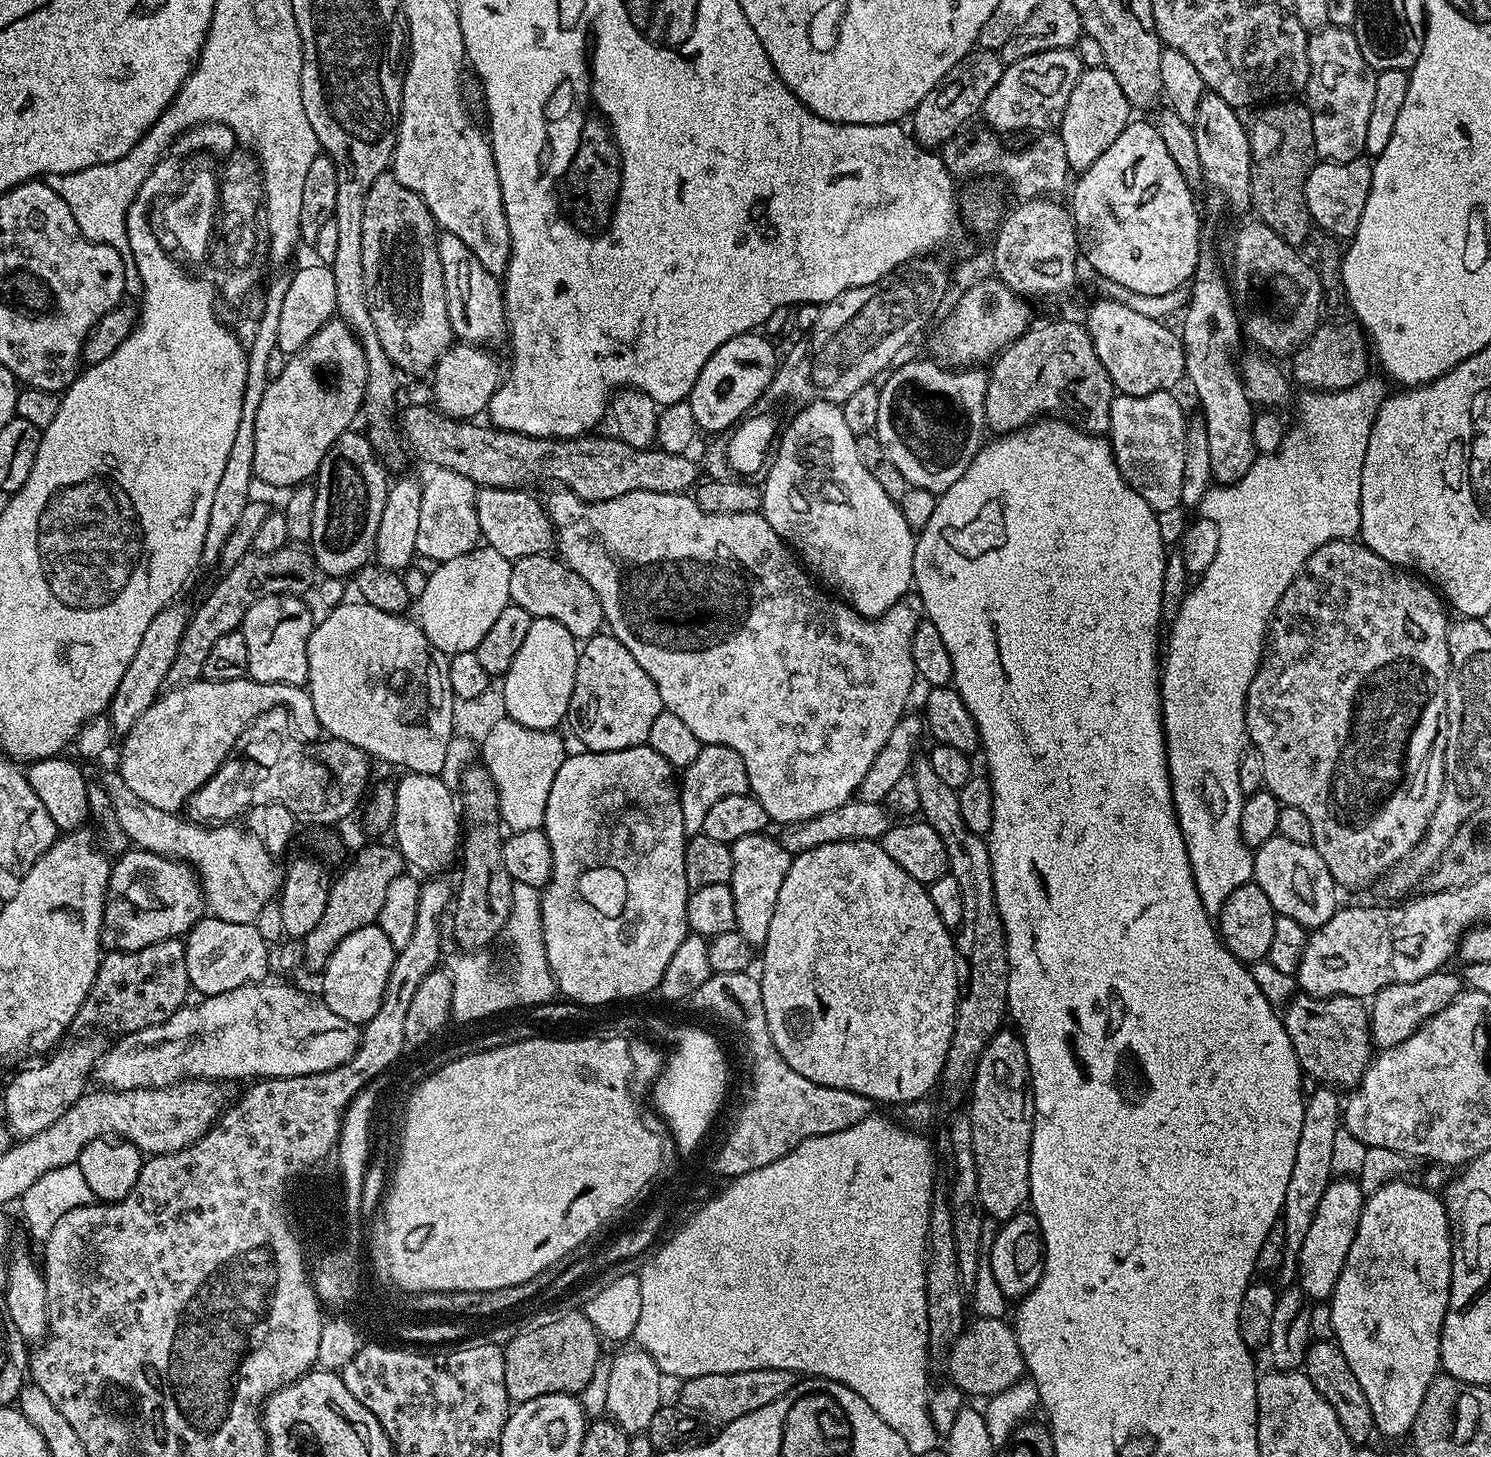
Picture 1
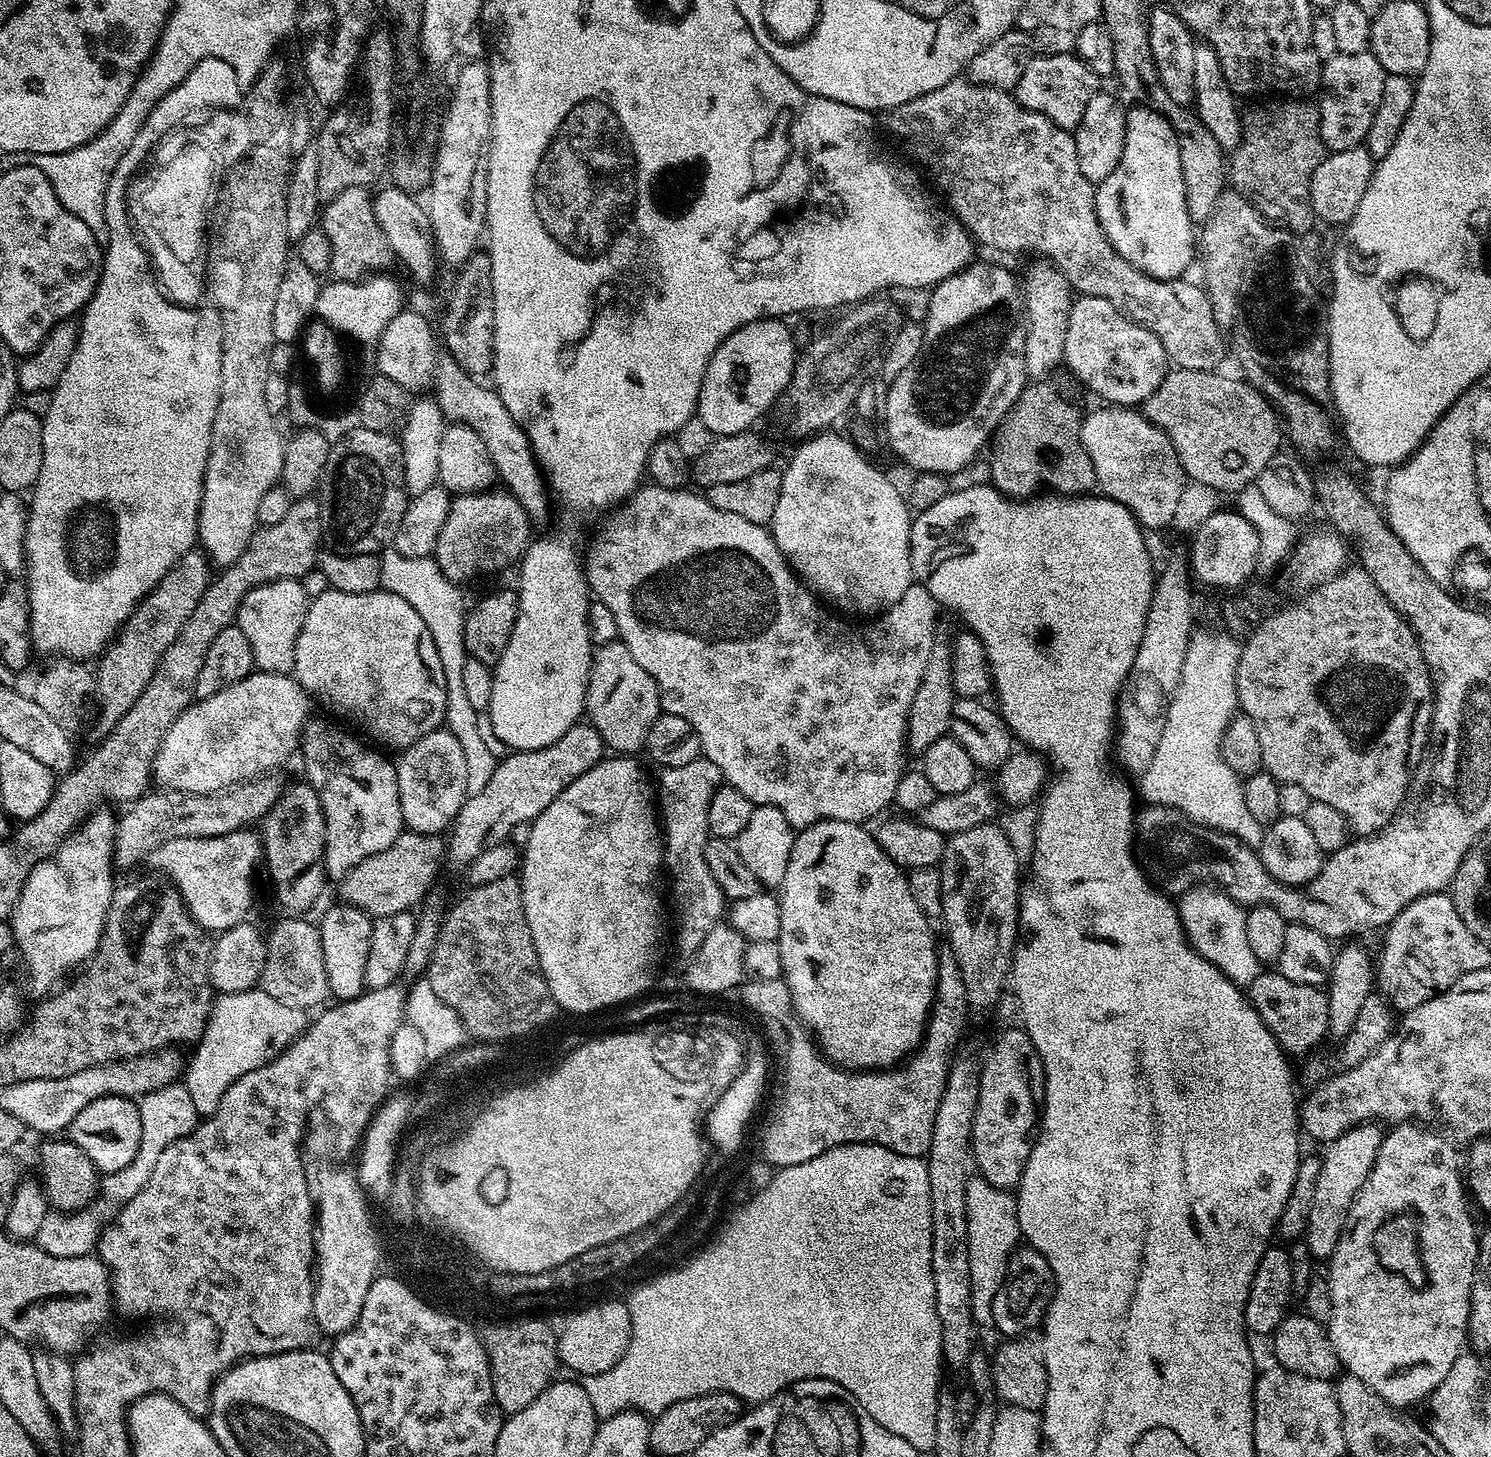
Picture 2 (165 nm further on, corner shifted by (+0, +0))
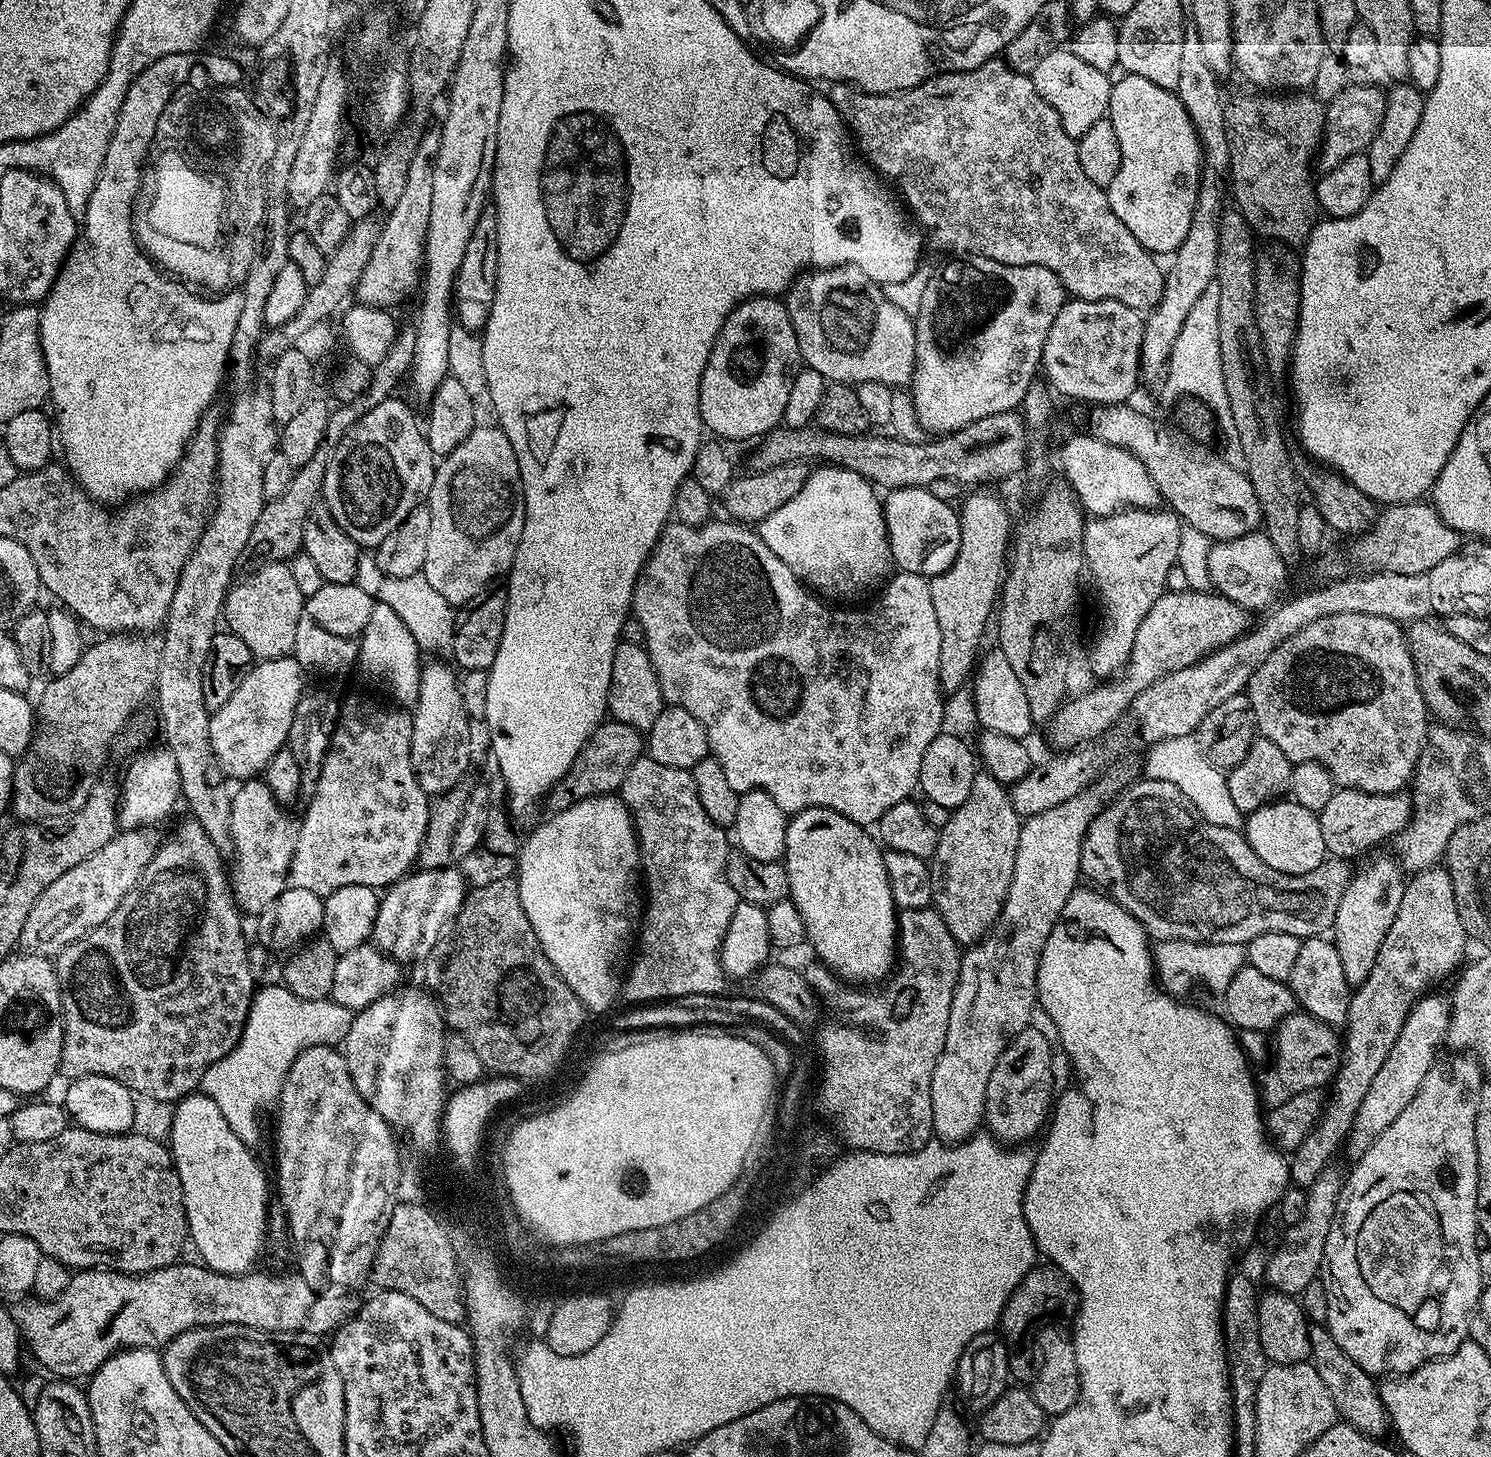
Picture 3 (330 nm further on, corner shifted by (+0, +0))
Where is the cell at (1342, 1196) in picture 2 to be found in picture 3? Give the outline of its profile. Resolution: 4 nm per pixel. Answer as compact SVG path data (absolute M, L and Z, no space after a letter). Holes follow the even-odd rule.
M1425 994L1417 1000L1410 1010L1406 1022L1402 1026L1402 1034L1398 1034L1398 1042L1390 1050L1386 1062L1378 1070L1374 1082L1370 1082L1370 1090L1366 1090L1366 1098L1362 1098L1362 1106L1358 1106L1358 1114L1352 1123L1352 1129L1346 1141L1346 1152L1352 1158L1359 1158L1370 1150L1370 1146L1410 1106L1414 1094L1418 1094L1418 1086L1422 1086L1422 1078L1430 1070L1430 1066L1436 1063L1440 1043L1445 1043L1448 1034L1448 1017L1450 1015L1450 1004L1447 999L1440 996Z

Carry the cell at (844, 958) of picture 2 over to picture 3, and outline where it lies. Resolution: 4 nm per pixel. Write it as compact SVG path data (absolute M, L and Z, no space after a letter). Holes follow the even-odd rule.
M807 808L806 810L795 813L795 815L789 819L788 829L786 830L786 846L784 847L784 854L782 857L784 869L788 871L788 877L790 878L790 890L788 894L792 901L792 905L798 910L798 914L802 914L804 934L807 943L809 945L812 943L812 948L816 951L815 959L819 961L819 963L825 964L831 972L835 972L841 980L851 982L856 986L872 986L868 984L876 984L879 980L880 983L887 981L898 960L898 909L892 897L890 882L886 874L884 852L882 851L881 845L874 839L874 836L874 841L872 841L872 836L868 832L871 831L869 831L865 825L850 822L850 818L846 818L834 810Z

